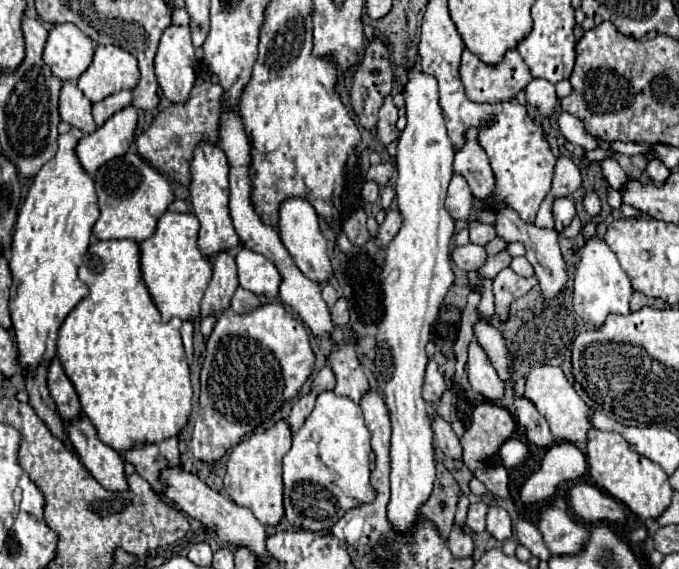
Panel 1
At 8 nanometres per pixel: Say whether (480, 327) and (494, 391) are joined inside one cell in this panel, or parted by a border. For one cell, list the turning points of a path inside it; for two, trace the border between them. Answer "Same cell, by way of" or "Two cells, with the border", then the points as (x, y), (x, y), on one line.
Two cells, with the border (475, 339), (479, 346), (489, 355), (490, 361), (497, 369), (499, 376), (506, 382)

